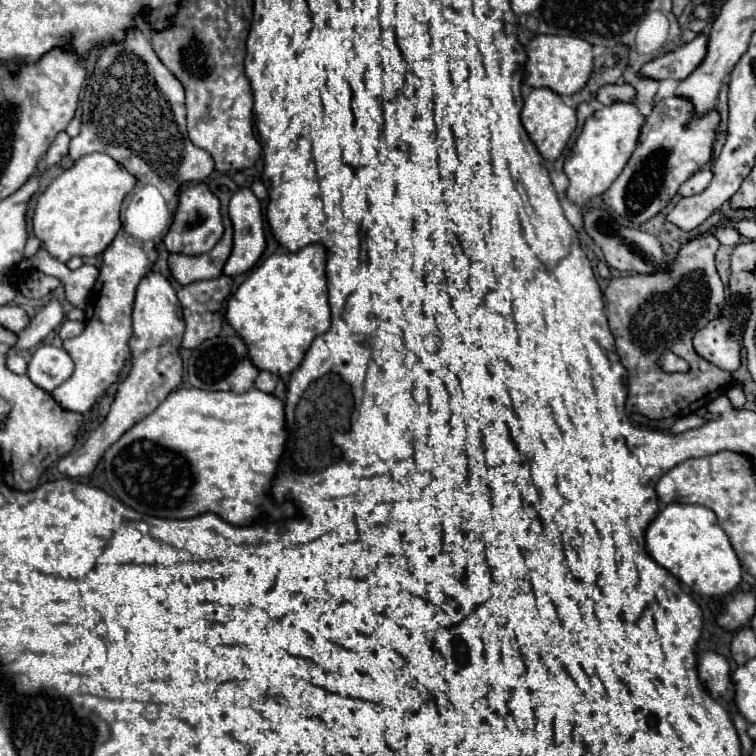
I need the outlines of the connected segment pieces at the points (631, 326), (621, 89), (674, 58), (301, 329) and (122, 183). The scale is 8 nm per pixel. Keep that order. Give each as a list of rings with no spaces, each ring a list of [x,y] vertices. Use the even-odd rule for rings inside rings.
[[[712,235],[692,239],[680,247],[666,271],[610,279],[604,291],[606,317],[616,339],[620,361],[628,371],[628,411],[642,413],[648,419],[684,417],[706,407],[730,389],[732,375],[702,359],[692,345],[692,335],[718,319],[726,307],[724,285],[716,267],[712,267],[718,247],[720,243]],[[666,351],[682,357],[690,369],[684,373],[662,371],[660,357]]]
[[[606,85],[598,91],[598,97],[596,97],[602,105],[612,105],[612,103],[618,103],[618,101],[634,101],[636,99],[636,89],[632,85]]]
[[[704,33],[696,35],[690,43],[684,43],[676,51],[670,51],[650,63],[646,63],[640,69],[640,75],[652,77],[652,79],[686,79],[702,61],[704,55],[708,53],[708,37]]]
[[[316,243],[296,253],[270,255],[228,297],[224,317],[244,339],[254,367],[278,377],[292,373],[304,359],[314,337],[326,333],[330,327],[326,249]]]
[[[90,153],[58,175],[38,197],[32,215],[32,233],[54,259],[68,263],[72,257],[100,255],[120,229],[120,205],[136,179],[106,153]]]

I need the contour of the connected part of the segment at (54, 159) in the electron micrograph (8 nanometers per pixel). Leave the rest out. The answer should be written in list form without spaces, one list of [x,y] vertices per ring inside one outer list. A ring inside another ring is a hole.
[[[60,133],[54,143],[50,145],[48,149],[48,155],[46,155],[46,163],[48,165],[56,165],[66,153],[68,153],[68,143],[70,143],[70,137],[66,133]]]

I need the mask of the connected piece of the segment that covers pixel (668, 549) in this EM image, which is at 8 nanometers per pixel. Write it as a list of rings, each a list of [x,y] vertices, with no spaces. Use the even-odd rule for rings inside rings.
[[[684,503],[666,505],[646,531],[646,549],[656,563],[668,569],[678,581],[688,585],[698,595],[724,597],[742,581],[740,561],[726,533],[720,529],[714,511],[708,507]]]

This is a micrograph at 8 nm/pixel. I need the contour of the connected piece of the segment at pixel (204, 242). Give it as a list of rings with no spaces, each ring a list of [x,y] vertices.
[[[194,185],[180,193],[180,205],[172,219],[172,225],[164,237],[164,245],[168,253],[182,255],[200,255],[210,251],[224,233],[224,225],[220,219],[220,201],[206,185]]]

